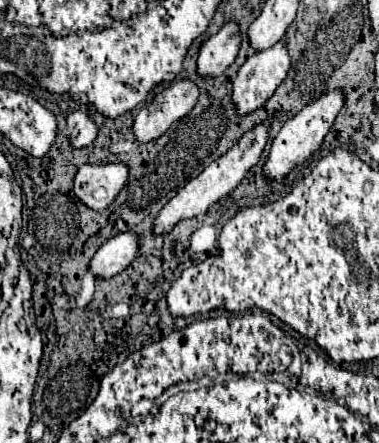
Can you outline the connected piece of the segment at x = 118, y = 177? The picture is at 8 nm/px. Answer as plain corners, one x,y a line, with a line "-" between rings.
120,162
84,164
76,174
72,190
84,206
92,210
104,210
118,196
126,180
128,180
128,166

